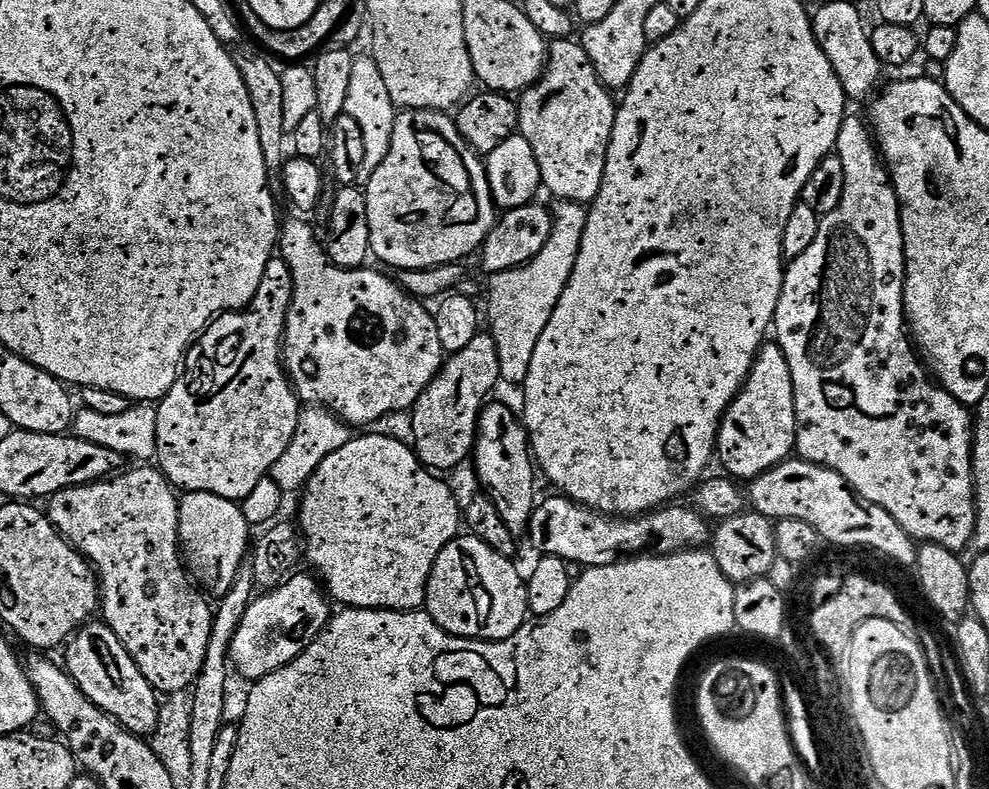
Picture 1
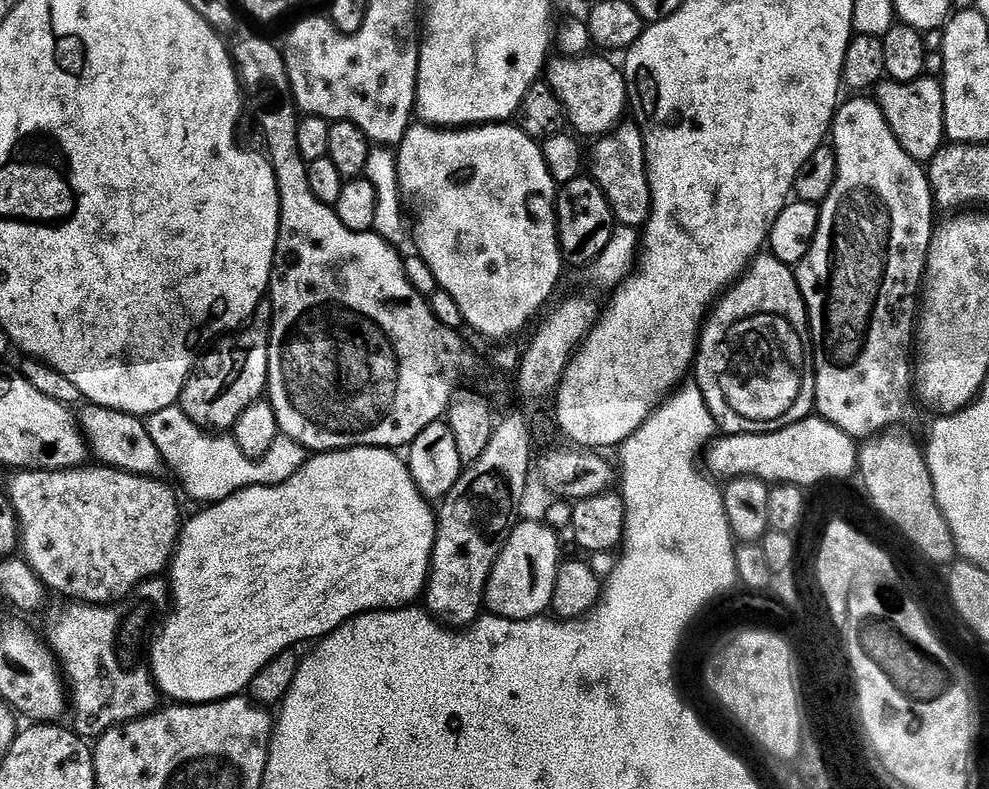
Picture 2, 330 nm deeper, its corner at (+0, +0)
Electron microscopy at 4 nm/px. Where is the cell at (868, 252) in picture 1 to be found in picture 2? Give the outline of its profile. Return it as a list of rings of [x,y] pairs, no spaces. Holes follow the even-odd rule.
[[[845,99],[837,107],[836,115],[832,118],[830,147],[836,153],[836,181],[828,197],[825,198],[823,204],[819,205],[820,221],[818,222],[818,230],[814,234],[812,248],[806,254],[806,258],[802,263],[795,265],[794,271],[800,293],[804,299],[804,305],[808,311],[810,344],[816,366],[815,411],[820,419],[828,420],[834,426],[838,426],[838,430],[842,430],[847,436],[871,438],[881,430],[892,430],[903,425],[900,423],[908,416],[908,403],[914,400],[912,393],[914,368],[910,363],[910,349],[914,344],[914,313],[918,308],[917,296],[922,288],[924,268],[928,265],[928,251],[930,250],[930,242],[934,231],[934,223],[932,224],[934,201],[932,199],[932,185],[928,182],[927,171],[922,167],[921,161],[910,158],[910,154],[906,154],[906,150],[902,150],[898,138],[890,130],[890,126],[875,99],[852,99],[856,100],[846,101],[847,99]]]

